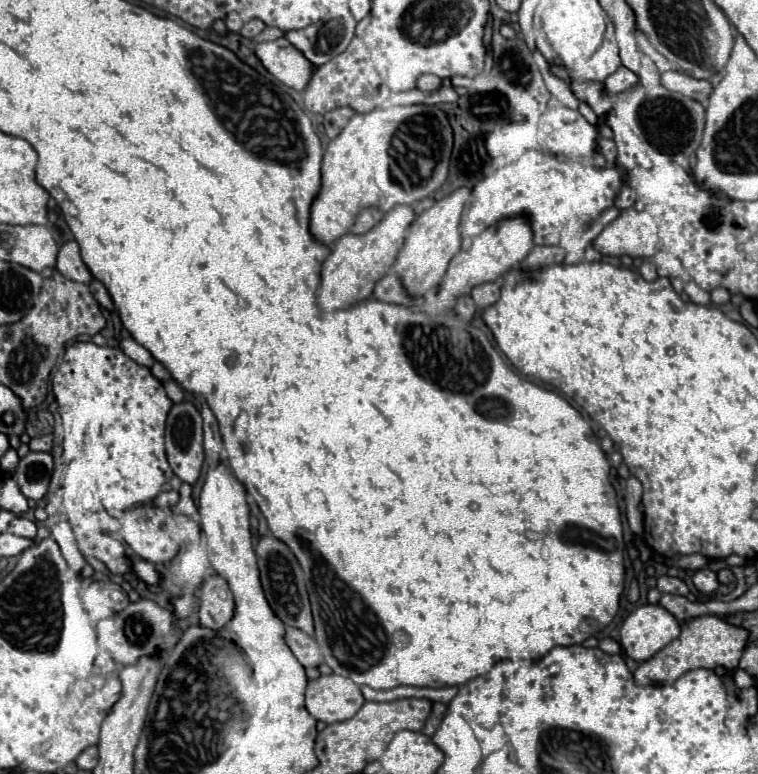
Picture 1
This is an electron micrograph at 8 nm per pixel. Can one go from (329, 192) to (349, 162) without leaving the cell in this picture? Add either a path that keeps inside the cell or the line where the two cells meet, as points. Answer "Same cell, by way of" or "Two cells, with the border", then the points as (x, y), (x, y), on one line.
Same cell, by way of (335, 190)

